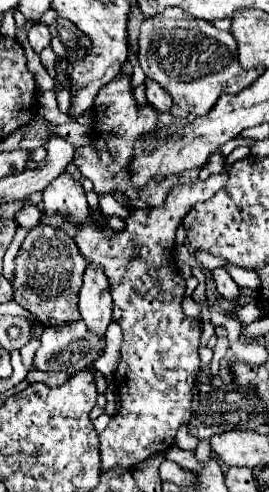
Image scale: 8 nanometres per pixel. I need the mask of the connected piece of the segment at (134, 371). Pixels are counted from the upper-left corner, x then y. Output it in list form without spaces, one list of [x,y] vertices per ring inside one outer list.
[[[237,147],[225,157],[223,171],[207,181],[175,185],[161,207],[137,209],[127,219],[127,229],[117,231],[113,239],[105,239],[91,223],[89,205],[83,187],[69,173],[59,175],[43,189],[43,209],[47,215],[65,215],[69,221],[83,223],[75,243],[85,259],[105,267],[111,285],[113,303],[123,311],[119,325],[123,329],[121,361],[115,371],[115,385],[121,399],[119,413],[99,433],[101,471],[111,467],[127,467],[145,461],[151,455],[165,453],[175,443],[177,431],[191,417],[191,397],[199,373],[199,321],[189,319],[181,311],[185,281],[173,259],[175,231],[189,209],[199,201],[209,201],[225,183],[227,169],[247,157],[249,147]]]

